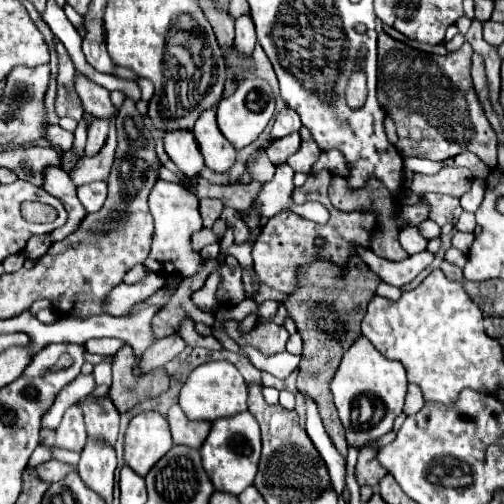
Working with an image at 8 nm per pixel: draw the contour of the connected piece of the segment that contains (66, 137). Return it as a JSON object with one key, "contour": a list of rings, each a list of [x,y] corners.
{"contour":[[[50,125],[48,127],[48,139],[52,141],[54,147],[62,149],[62,151],[70,151],[74,145],[74,135],[70,131],[64,131],[58,125]]]}

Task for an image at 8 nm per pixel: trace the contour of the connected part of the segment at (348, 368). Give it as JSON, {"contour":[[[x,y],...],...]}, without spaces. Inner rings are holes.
{"contour":[[[360,337],[354,347],[346,351],[346,357],[342,357],[338,367],[338,375],[334,375],[332,395],[350,447],[362,449],[370,441],[376,441],[392,431],[394,419],[402,413],[404,407],[406,387],[408,381],[404,367],[384,359],[384,355],[366,337]]]}

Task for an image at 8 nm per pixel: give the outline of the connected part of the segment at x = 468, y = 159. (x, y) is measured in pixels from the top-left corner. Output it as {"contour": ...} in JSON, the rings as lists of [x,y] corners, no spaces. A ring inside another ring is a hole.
{"contour":[[[462,153],[462,155],[458,155],[458,157],[454,157],[454,159],[446,159],[444,161],[444,165],[448,167],[448,165],[456,165],[456,167],[468,167],[472,173],[474,173],[474,177],[478,179],[478,175],[482,175],[482,179],[486,179],[488,177],[488,173],[490,173],[490,169],[486,167],[486,163],[482,163],[474,153]]]}

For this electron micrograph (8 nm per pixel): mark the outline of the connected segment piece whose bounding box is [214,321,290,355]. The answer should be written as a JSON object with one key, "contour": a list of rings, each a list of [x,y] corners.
{"contour":[[[226,321],[226,323],[218,323],[214,327],[224,329],[236,343],[248,343],[252,347],[256,347],[258,351],[262,351],[264,355],[276,355],[282,353],[286,349],[286,341],[288,341],[288,331],[272,321],[260,323],[256,325],[252,331],[240,335],[238,333],[238,323],[236,321]]]}

